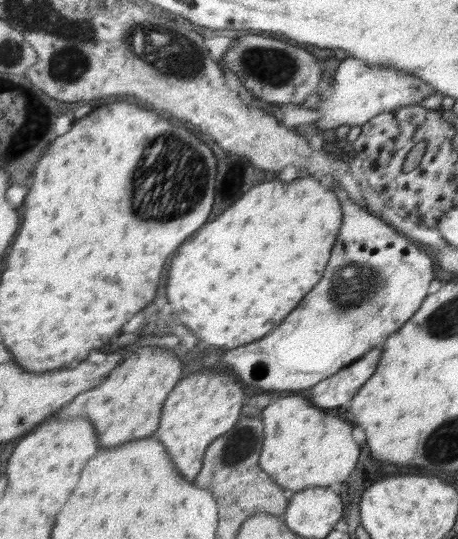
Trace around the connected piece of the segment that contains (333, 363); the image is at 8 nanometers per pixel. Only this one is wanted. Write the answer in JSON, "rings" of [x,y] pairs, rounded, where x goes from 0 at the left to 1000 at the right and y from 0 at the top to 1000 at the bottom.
{"rings":[[[740,345],[723,347],[742,371],[749,403],[740,436],[731,445],[710,510],[679,536],[675,547],[662,551],[653,570],[635,577],[594,618],[568,631],[537,636],[502,649],[487,662],[452,659],[426,644],[417,644],[417,681],[426,668],[439,677],[465,677],[472,685],[511,690],[535,718],[566,718],[574,725],[640,725],[640,722],[675,722],[705,703],[753,685],[779,670],[808,647],[832,642],[860,620],[913,573],[934,549],[937,525],[945,521],[945,482],[937,469],[913,449],[891,445],[880,434],[858,425],[841,404],[823,404],[782,382],[753,362]]]}

